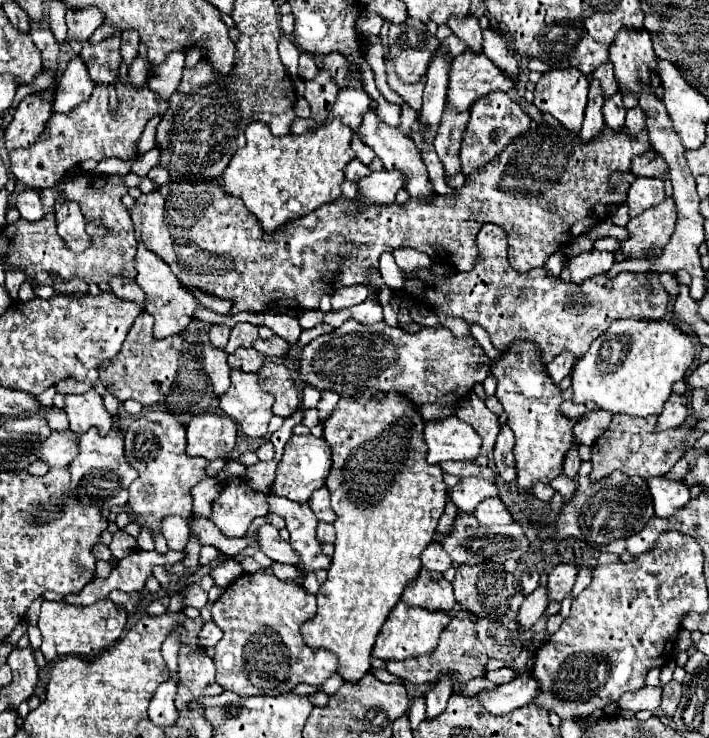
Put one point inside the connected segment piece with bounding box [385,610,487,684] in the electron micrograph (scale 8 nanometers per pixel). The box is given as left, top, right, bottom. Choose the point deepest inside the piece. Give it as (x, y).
(458, 651)

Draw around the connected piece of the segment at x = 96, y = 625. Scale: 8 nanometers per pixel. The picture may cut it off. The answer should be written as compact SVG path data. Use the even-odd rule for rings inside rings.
M109 598L99 600L91 606L73 606L67 602L43 602L39 616L39 630L43 634L41 652L49 662L59 660L61 656L81 654L95 656L105 650L109 644L117 642L127 622L127 610L123 606L113 604Z

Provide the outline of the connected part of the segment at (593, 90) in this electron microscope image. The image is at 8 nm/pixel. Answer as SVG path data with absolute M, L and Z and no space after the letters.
M591 80L589 84L589 102L585 108L585 120L583 120L583 128L579 132L579 136L583 140L591 140L593 136L597 136L605 122L603 122L603 94L601 94L601 84L597 80Z

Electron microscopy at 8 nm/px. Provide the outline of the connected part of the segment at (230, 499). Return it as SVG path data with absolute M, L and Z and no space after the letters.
M245 480L223 482L221 494L213 500L211 520L229 538L243 538L257 516L269 512L267 496L255 492Z

